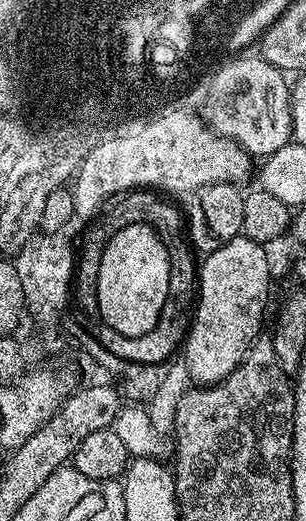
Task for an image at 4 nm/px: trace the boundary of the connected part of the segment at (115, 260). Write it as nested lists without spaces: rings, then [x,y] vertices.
[[[129,223],[120,226],[119,231],[115,235],[112,235],[109,245],[105,249],[105,257],[101,257],[101,261],[97,264],[97,272],[96,299],[99,302],[98,318],[103,318],[102,322],[106,326],[112,327],[117,333],[121,333],[130,339],[136,339],[145,333],[149,333],[153,329],[153,325],[157,325],[157,317],[161,317],[161,309],[165,305],[165,297],[169,294],[169,253],[165,249],[165,245],[161,241],[159,234],[148,223]]]

